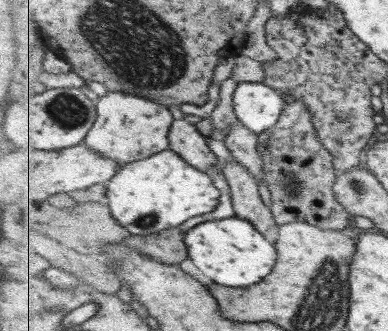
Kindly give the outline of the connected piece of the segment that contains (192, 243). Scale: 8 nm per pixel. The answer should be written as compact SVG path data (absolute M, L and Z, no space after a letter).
M238 216L206 221L186 235L186 245L194 265L212 281L230 287L248 287L262 281L276 265L276 247L266 241L251 221Z

